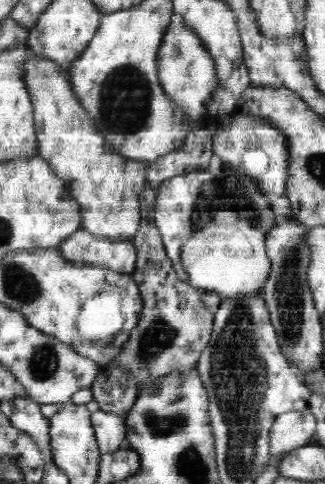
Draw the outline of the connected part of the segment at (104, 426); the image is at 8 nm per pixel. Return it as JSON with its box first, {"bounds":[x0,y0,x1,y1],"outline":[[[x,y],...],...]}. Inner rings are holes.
{"bounds":[91,410,128,455],"outline":[[[99,410],[91,413],[92,426],[95,427],[96,441],[102,455],[124,448],[128,426],[126,419],[114,413]]]}

